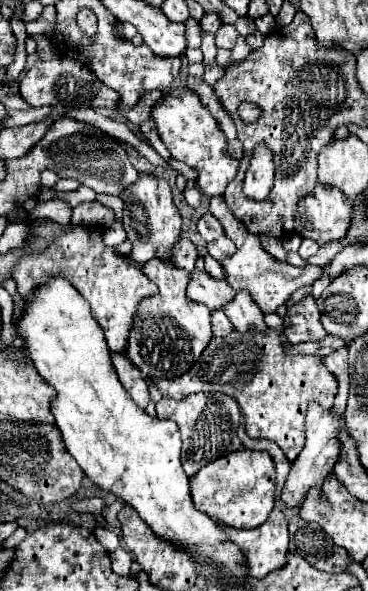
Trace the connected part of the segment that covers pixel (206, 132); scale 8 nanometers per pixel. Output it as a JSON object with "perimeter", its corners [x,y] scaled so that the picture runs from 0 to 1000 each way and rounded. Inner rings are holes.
{"perimeter":[[[476,147],[443,157],[443,164],[421,174],[410,198],[438,239],[465,255],[465,266],[535,286],[541,320],[568,333],[606,330],[617,310],[633,306],[649,289],[649,272],[617,259],[617,232],[601,222],[595,208],[557,184],[541,161],[514,147]]]}

